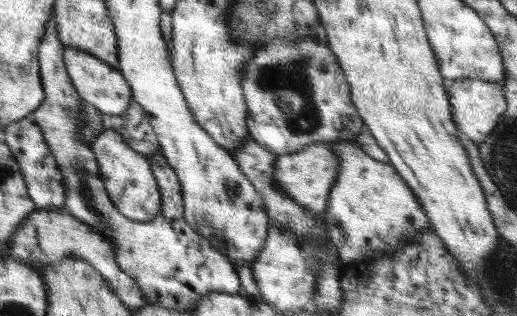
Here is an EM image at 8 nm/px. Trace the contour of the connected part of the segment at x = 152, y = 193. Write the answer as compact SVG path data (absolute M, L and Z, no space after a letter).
M114 129L103 130L90 148L95 154L105 189L119 213L140 222L151 221L160 215L161 194L148 158L131 149L124 137Z

